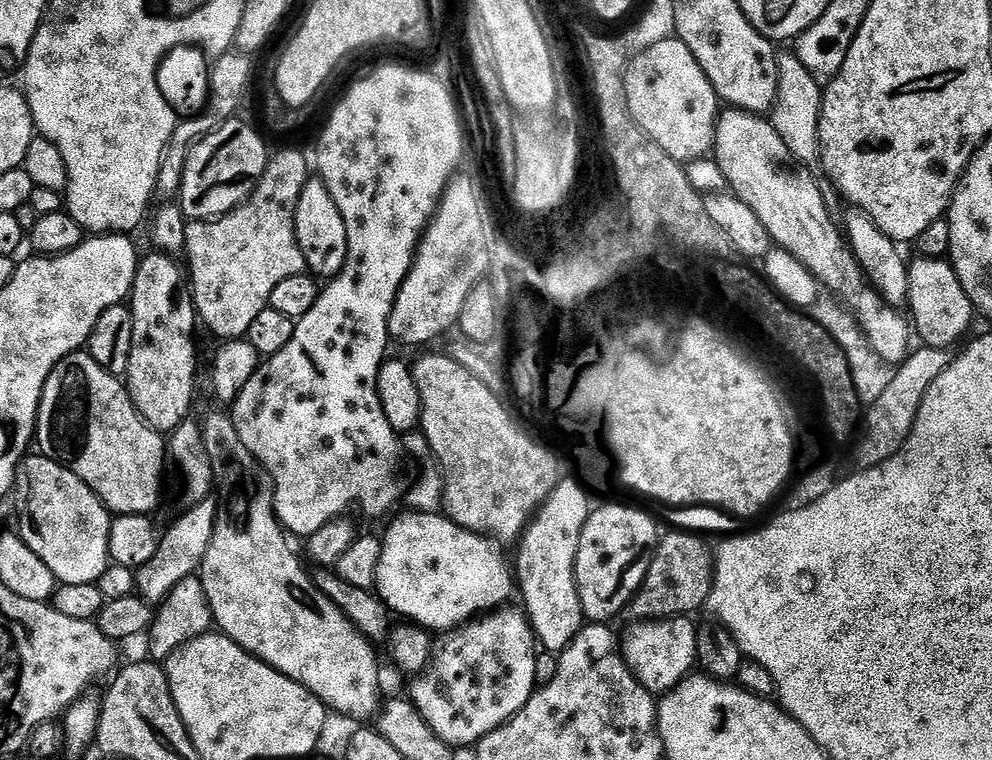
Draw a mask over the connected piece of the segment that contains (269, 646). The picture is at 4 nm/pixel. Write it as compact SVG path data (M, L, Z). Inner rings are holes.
M231 415L212 416L202 427L204 445L214 450L211 453L212 471L218 492L220 488L210 550L206 550L198 573L202 586L206 586L206 598L210 598L215 627L253 656L298 682L335 715L337 712L340 716L360 720L356 722L371 721L368 719L371 716L373 719L382 707L380 664L372 649L375 648L373 641L357 632L350 618L346 618L346 614L342 614L342 610L338 610L338 606L334 606L334 602L314 586L309 569L304 569L299 558L292 553L289 537L276 519L274 493L266 483L266 473L250 450L242 446L242 438L238 438Z

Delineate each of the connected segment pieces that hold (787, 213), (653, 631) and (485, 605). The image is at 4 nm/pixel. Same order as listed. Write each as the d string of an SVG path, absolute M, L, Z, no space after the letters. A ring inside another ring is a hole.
M721 111L716 121L714 159L722 170L727 187L732 195L737 196L742 202L746 202L746 206L750 206L750 210L754 210L754 214L758 214L762 226L766 226L766 230L770 234L773 245L777 248L785 248L787 252L794 254L816 275L816 279L829 293L838 294L839 299L845 305L850 306L856 319L860 321L860 329L864 331L864 336L870 342L872 349L887 364L899 365L910 352L910 347L908 348L909 321L905 317L903 320L900 317L903 315L897 309L890 307L866 283L864 271L846 247L845 237L842 235L837 221L830 219L828 216L826 202L822 202L822 194L816 185L816 176L813 169L805 168L793 156L792 151L788 148L788 143L778 134L778 130L774 130L771 119L754 112Z
M687 615L670 616L667 620L637 620L629 623L624 636L622 632L619 637L620 655L647 692L666 693L697 667L697 625L688 620L691 619Z
M408 510L382 536L375 589L378 597L405 621L440 634L477 614L499 609L514 596L514 576L495 552L491 539L468 532L443 514Z

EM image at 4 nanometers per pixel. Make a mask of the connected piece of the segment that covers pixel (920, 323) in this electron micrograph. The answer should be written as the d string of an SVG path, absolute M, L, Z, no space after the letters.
M916 258L911 261L908 269L910 274L910 298L907 311L910 315L910 324L920 335L919 343L926 348L943 348L952 350L952 347L963 338L972 324L974 309L966 290L962 290L962 282L958 282L958 274L947 259L929 260Z

